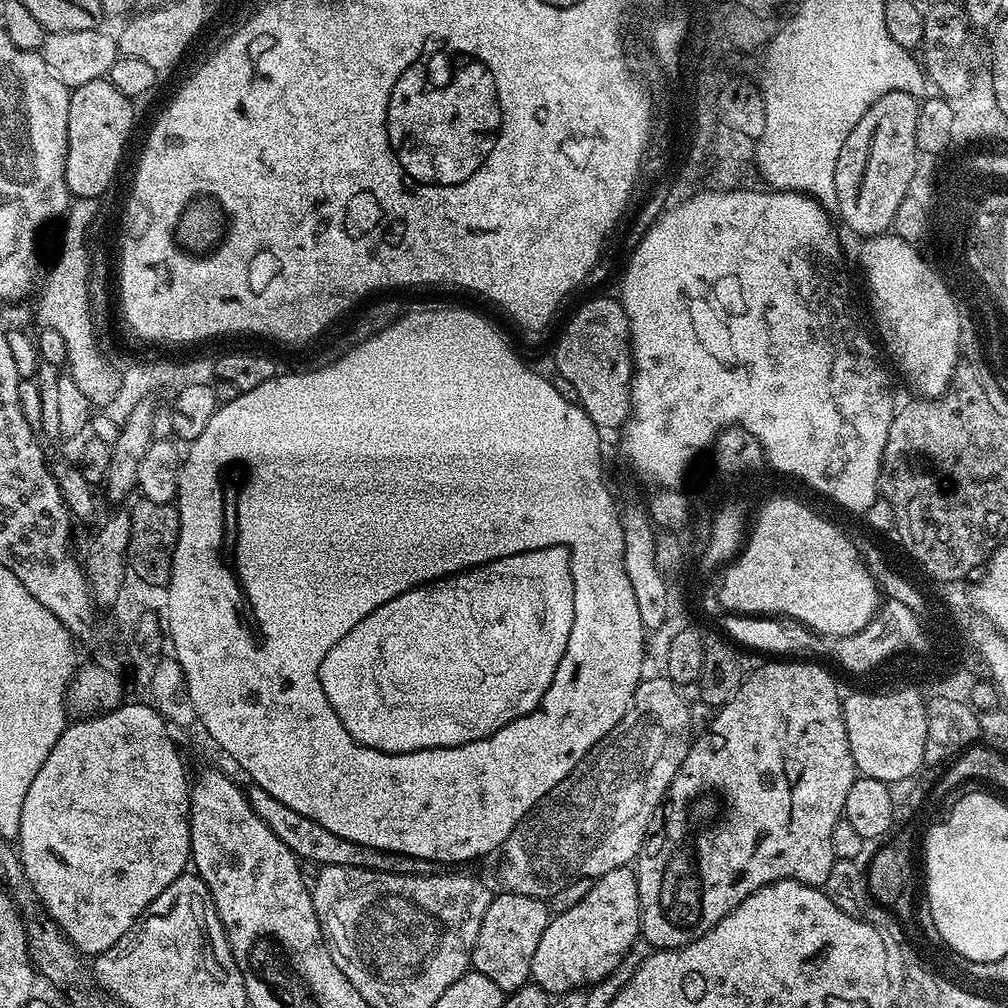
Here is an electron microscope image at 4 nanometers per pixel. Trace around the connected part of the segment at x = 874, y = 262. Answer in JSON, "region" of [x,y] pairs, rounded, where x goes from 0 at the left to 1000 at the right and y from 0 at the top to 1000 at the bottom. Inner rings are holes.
{"region":[[[888,233],[863,234],[856,242],[853,262],[861,273],[861,298],[869,313],[869,325],[877,336],[876,348],[885,352],[894,371],[913,388],[910,390],[914,394],[933,393],[944,381],[948,363],[954,357],[954,336],[948,332],[948,306],[944,306],[940,290],[925,274],[918,254],[897,245]]]}

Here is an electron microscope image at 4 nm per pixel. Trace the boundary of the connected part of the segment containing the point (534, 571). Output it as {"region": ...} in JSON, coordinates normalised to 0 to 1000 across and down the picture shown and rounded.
{"region":[[[551,540],[538,546],[526,546],[518,550],[510,550],[502,554],[494,554],[485,560],[475,560],[462,567],[454,567],[450,571],[442,571],[438,575],[431,575],[427,579],[419,579],[409,583],[403,589],[395,589],[383,601],[375,601],[371,609],[363,609],[339,637],[335,637],[319,653],[317,676],[319,685],[323,685],[323,692],[327,692],[327,700],[345,727],[364,742],[376,746],[414,746],[424,742],[445,742],[462,736],[476,734],[487,726],[493,726],[507,714],[513,714],[523,706],[536,701],[536,693],[542,688],[550,669],[554,665],[554,657],[562,647],[562,637],[565,633],[565,621],[569,615],[569,573],[567,572],[567,549],[559,540]]]}

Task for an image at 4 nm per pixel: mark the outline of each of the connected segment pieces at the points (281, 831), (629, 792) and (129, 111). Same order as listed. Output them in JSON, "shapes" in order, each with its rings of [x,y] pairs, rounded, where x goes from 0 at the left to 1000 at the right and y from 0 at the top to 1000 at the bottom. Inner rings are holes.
{"shapes":[[[[250,780],[245,783],[245,787],[252,808],[256,808],[256,812],[260,812],[260,815],[264,815],[264,819],[268,819],[268,823],[272,823],[272,827],[276,827],[276,831],[280,831],[280,835],[284,835],[284,839],[288,839],[290,846],[299,854],[307,853],[308,856],[313,857],[313,859],[326,857],[327,859],[367,861],[400,869],[434,868],[435,858],[431,853],[396,849],[393,845],[375,843],[367,839],[352,837],[343,831],[335,831],[335,827],[330,827],[329,824],[323,823],[323,819],[312,815],[312,812],[304,812],[304,808],[296,808],[296,804],[288,804],[284,796],[276,796],[276,792],[272,792],[272,788],[264,788],[264,784]]],[[[654,669],[654,671],[649,673],[643,671],[636,674],[634,681],[631,682],[629,692],[627,693],[626,699],[623,701],[622,708],[615,713],[613,720],[609,720],[609,724],[605,724],[605,728],[601,728],[596,732],[596,734],[579,749],[577,756],[573,756],[573,760],[569,764],[565,764],[565,768],[562,772],[558,772],[558,776],[554,780],[547,782],[544,787],[532,797],[532,801],[516,813],[514,819],[506,827],[506,831],[502,831],[498,842],[500,854],[496,857],[496,873],[500,876],[497,878],[499,878],[503,884],[509,885],[510,887],[530,889],[535,893],[543,894],[550,887],[554,887],[554,883],[565,879],[565,875],[590,871],[610,861],[626,858],[628,854],[630,854],[631,850],[635,848],[637,842],[640,840],[641,830],[644,828],[643,816],[646,815],[647,809],[651,806],[651,801],[653,801],[655,797],[655,801],[660,797],[663,782],[669,776],[669,772],[673,768],[673,764],[677,760],[677,756],[681,752],[683,743],[688,734],[685,704],[675,687],[676,684],[660,670]]],[[[107,78],[85,81],[85,85],[70,88],[67,96],[67,148],[65,149],[65,185],[75,196],[95,198],[111,183],[115,170],[119,167],[119,158],[123,155],[123,146],[131,135],[131,126],[135,123],[135,107],[132,100],[121,89],[113,89]]]]}

